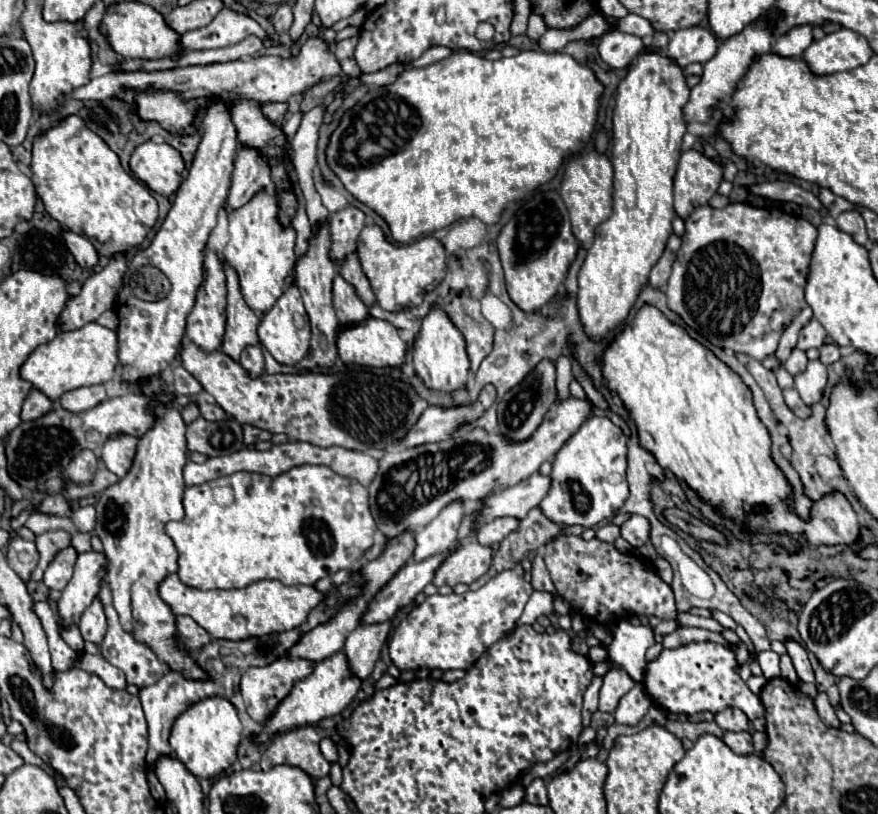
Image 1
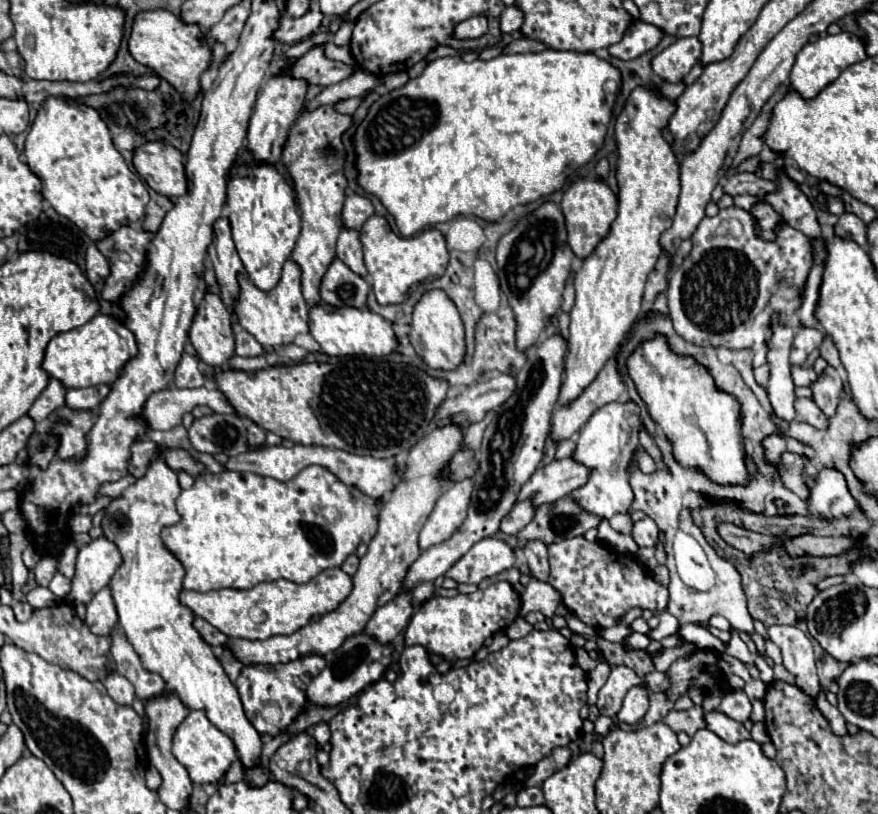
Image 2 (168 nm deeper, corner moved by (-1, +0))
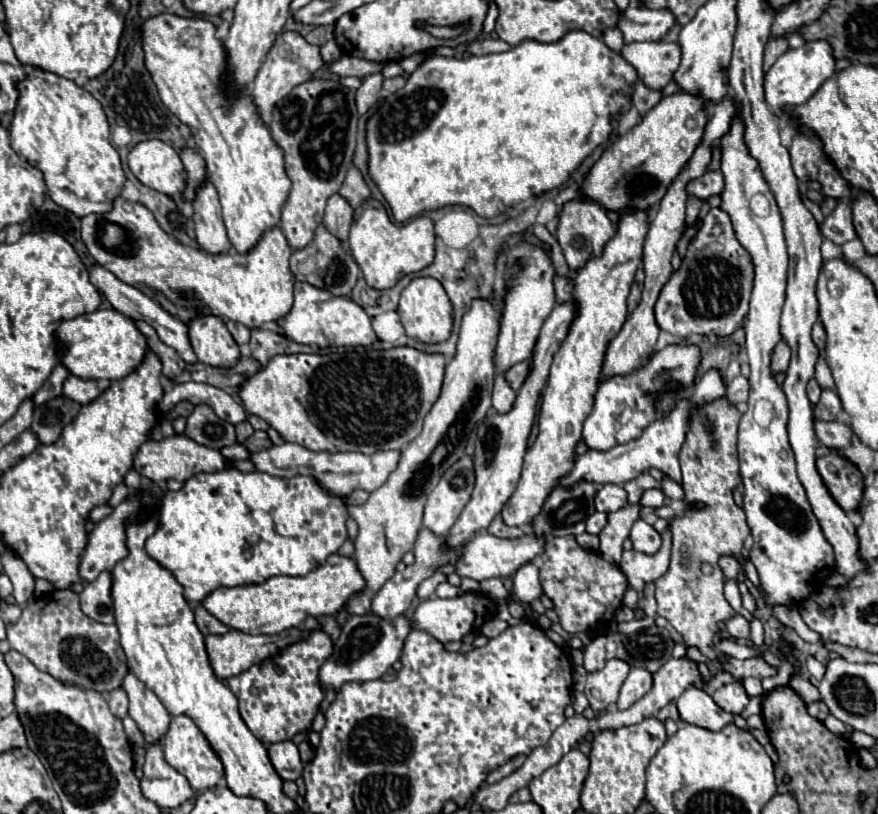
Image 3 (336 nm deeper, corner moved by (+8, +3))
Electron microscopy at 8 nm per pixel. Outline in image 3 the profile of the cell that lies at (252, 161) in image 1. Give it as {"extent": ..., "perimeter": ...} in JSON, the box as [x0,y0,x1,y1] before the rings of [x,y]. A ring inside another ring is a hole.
{"extent":[248,32,322,124],"perimeter":[[[282,32],[278,34],[272,50],[266,54],[264,64],[260,66],[254,82],[248,86],[250,94],[254,98],[254,104],[260,110],[260,116],[264,120],[264,124],[270,122],[272,118],[272,110],[274,110],[274,102],[278,102],[278,98],[286,98],[286,94],[290,94],[290,90],[294,86],[298,86],[298,82],[306,82],[312,78],[312,74],[322,66],[322,58],[320,58],[320,48],[308,44],[302,34],[298,32]]]}

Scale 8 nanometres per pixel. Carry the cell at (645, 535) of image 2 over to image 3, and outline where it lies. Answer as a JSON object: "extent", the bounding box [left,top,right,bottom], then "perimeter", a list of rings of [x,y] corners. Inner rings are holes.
{"extent":[630,518,662,554],"perimeter":[[[642,518],[634,522],[630,530],[630,540],[634,542],[634,550],[644,552],[644,554],[656,554],[662,546],[660,534],[650,524],[646,524]]]}

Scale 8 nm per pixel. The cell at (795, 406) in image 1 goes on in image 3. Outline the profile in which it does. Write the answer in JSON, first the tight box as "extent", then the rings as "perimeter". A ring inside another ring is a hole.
{"extent":[814,420,852,452],"perimeter":[[[814,420],[814,426],[816,426],[816,436],[824,446],[840,452],[852,446],[850,426],[840,422],[818,422],[818,420]]]}

